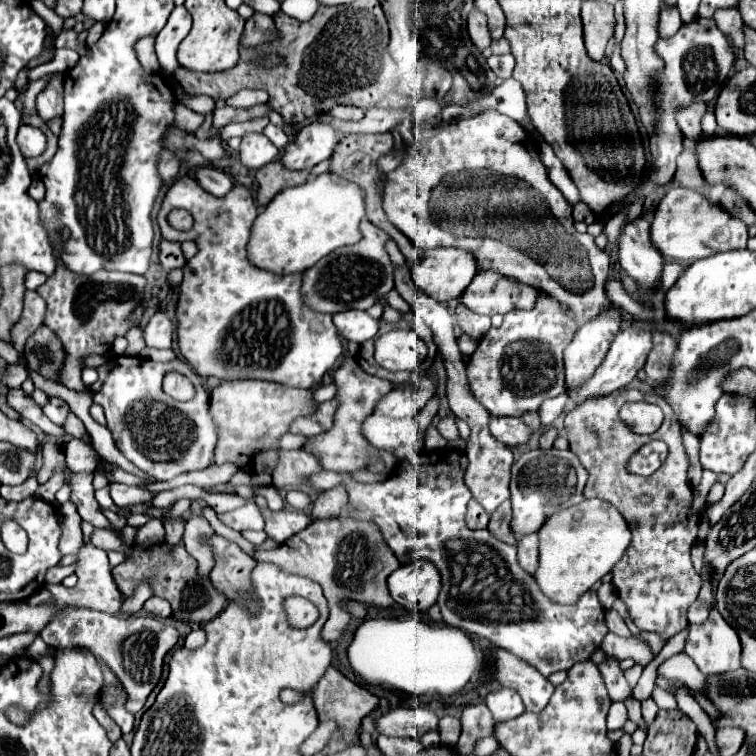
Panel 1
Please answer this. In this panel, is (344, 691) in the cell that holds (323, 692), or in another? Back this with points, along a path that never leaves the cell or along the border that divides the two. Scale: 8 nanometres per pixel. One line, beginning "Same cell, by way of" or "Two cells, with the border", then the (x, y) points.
Same cell, by way of (334, 695)

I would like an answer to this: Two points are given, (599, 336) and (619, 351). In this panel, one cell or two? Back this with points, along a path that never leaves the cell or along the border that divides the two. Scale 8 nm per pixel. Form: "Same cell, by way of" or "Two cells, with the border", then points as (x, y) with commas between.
Two cells, with the border (579, 389), (583, 382), (588, 382), (594, 376), (595, 370), (602, 364), (618, 331), (621, 331), (621, 328), (625, 326)

